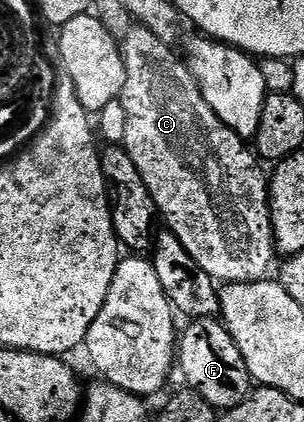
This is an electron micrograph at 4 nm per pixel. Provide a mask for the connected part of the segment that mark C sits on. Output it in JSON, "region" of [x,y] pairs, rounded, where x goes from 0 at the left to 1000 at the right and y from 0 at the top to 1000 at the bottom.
{"region":[[[444,55],[421,73],[421,83],[398,95],[401,137],[408,140],[408,159],[414,161],[414,194],[408,197],[408,216],[398,237],[408,265],[418,273],[418,320],[408,332],[408,360],[434,377],[444,400],[461,410],[474,438],[487,443],[487,453],[510,474],[510,491],[526,507],[530,521],[543,540],[572,552],[592,576],[605,581],[605,592],[691,652],[707,668],[740,671],[760,666],[859,666],[878,654],[875,647],[888,637],[888,626],[908,611],[908,592],[901,585],[901,540],[895,538],[895,519],[888,517],[888,443],[882,436],[882,410],[859,400],[852,374],[842,370],[839,355],[799,327],[776,320],[776,310],[763,310],[747,296],[711,273],[711,263],[697,263],[697,254],[684,254],[684,244],[671,235],[671,225],[658,216],[658,206],[645,197],[645,187],[625,173],[622,152],[609,142],[599,145],[569,126],[563,100],[526,92],[526,83],[500,83],[500,73],[487,73],[487,64]]]}

